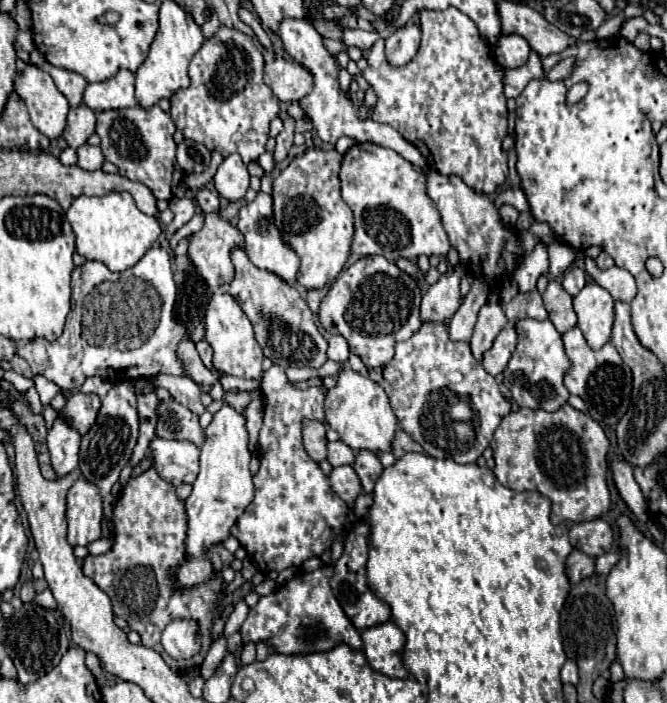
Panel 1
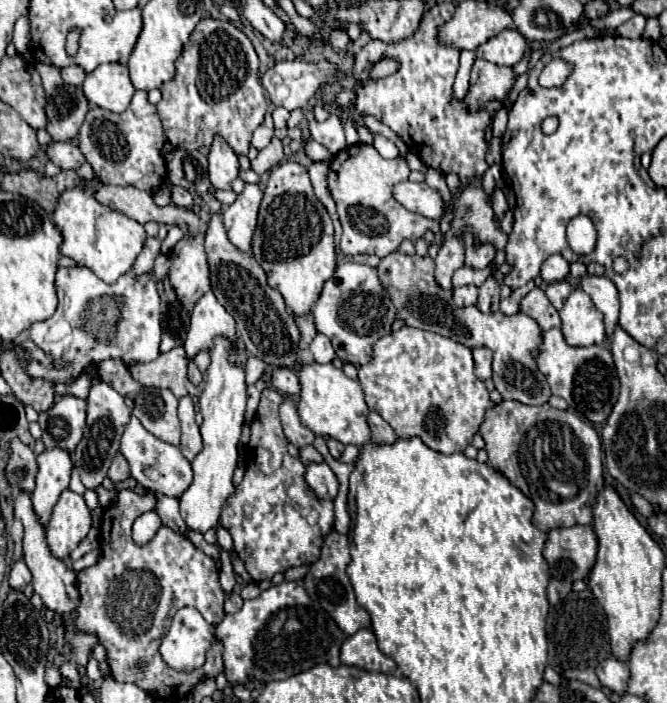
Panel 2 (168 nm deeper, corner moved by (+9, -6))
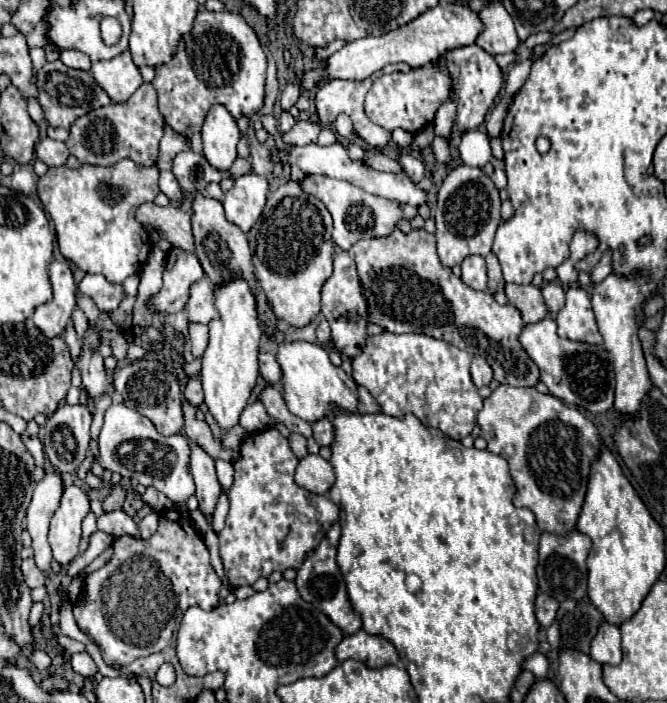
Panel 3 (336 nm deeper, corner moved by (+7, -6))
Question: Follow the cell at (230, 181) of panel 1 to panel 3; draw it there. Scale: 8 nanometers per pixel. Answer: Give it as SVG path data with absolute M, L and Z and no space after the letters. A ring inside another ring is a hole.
M214 104L202 124L202 146L206 160L218 170L228 170L238 156L238 140L240 128L236 118L222 104Z

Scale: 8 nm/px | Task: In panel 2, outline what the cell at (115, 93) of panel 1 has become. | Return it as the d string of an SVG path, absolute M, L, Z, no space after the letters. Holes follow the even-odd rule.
M102 64L94 74L88 74L82 86L90 104L110 112L124 112L134 96L134 86L128 78L128 68L120 64Z

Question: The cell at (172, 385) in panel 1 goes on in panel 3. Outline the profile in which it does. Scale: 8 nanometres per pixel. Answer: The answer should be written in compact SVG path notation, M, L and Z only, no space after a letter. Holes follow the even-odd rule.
M190 444L190 446L192 446L190 468L192 468L194 482L196 482L196 498L200 504L200 512L210 518L214 514L222 486L216 478L214 460L198 444Z

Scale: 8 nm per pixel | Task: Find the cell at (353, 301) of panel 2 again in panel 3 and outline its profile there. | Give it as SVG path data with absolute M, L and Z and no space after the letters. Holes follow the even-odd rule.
M338 252L334 256L334 272L322 288L322 314L330 322L334 346L344 356L350 356L350 358L360 354L360 350L364 348L364 342L366 342L368 316L366 316L366 302L360 294L360 280L356 278L356 264L348 252Z

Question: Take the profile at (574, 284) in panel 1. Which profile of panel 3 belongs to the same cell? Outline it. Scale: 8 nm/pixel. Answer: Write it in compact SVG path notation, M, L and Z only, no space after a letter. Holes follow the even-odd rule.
M546 282L542 286L542 296L550 314L558 314L564 308L564 288L558 282Z

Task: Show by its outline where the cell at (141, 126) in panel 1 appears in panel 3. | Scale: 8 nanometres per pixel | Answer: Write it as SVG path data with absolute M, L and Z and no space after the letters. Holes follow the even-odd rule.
M142 84L134 96L122 104L108 104L80 116L70 126L70 136L64 142L68 152L82 164L110 166L122 158L132 158L140 166L154 166L158 144L164 134L164 118L158 112L156 92L150 84Z

